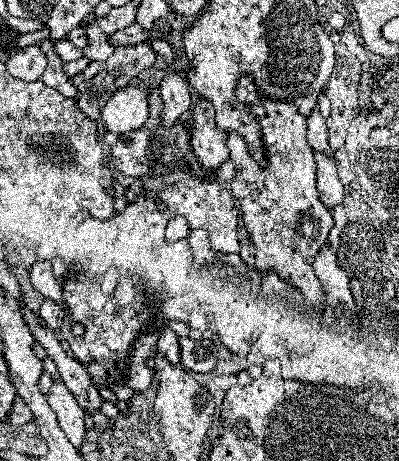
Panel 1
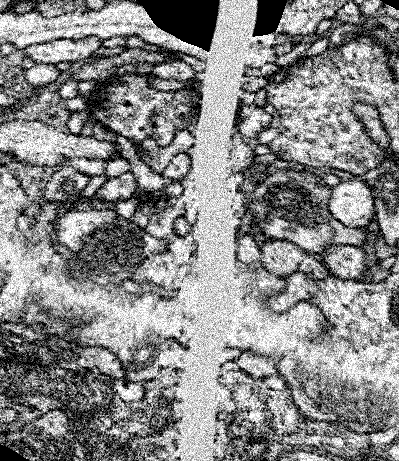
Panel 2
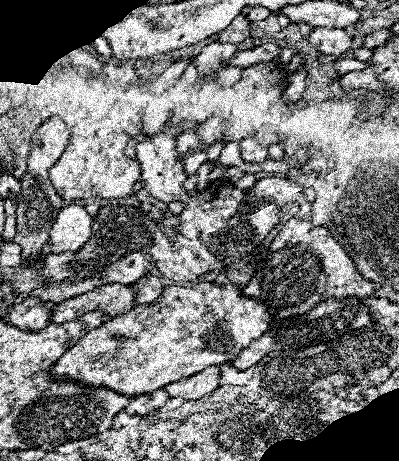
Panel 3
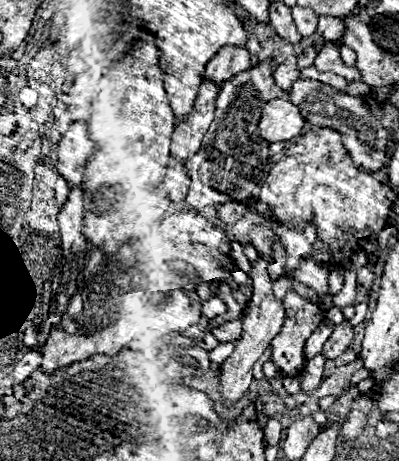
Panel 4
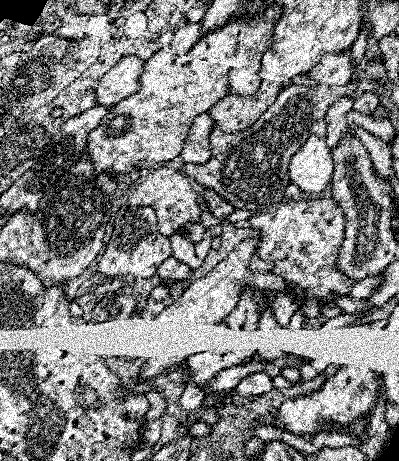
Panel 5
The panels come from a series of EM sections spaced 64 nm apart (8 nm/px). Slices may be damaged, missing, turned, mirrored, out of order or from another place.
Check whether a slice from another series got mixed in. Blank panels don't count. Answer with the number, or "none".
none

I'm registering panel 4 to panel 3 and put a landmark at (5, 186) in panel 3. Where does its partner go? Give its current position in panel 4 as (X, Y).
(354, 86)

